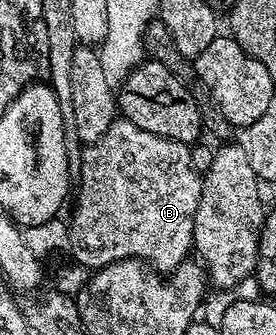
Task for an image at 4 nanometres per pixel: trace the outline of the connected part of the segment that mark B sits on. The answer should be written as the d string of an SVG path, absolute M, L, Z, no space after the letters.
M116 120L110 125L110 131L99 142L91 142L85 147L82 154L82 167L76 170L76 194L78 199L74 202L74 215L68 218L68 246L74 249L73 261L77 265L93 272L101 270L103 266L110 266L113 262L122 262L125 258L137 258L159 272L172 272L182 262L187 261L186 254L194 245L194 221L196 220L196 208L200 204L200 192L202 191L202 174L193 164L191 147L185 142L168 140L164 136L156 136L152 132L144 132L144 128L136 128L136 124L125 120Z

